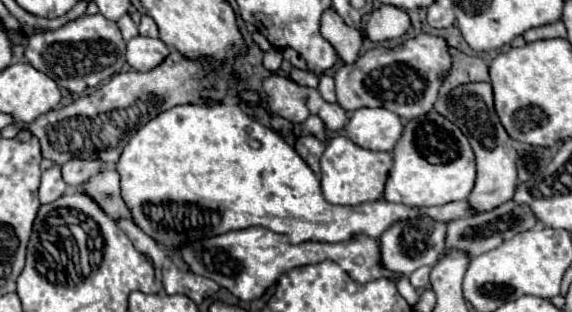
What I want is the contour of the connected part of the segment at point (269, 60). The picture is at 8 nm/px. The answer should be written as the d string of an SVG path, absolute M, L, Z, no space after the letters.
M272 47L272 49L266 51L266 55L264 55L264 67L268 71L278 71L280 69L280 61L282 61L282 51L280 49Z

